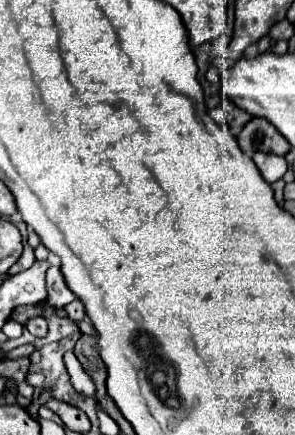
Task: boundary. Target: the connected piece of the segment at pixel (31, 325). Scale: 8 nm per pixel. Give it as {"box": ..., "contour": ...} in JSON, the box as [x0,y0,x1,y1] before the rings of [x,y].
{"box":[26,316,48,338],"contour":[[[42,316],[30,318],[28,324],[26,324],[26,328],[28,328],[28,332],[30,332],[32,336],[36,336],[36,338],[44,338],[44,336],[48,334],[48,322],[46,322],[46,318],[42,318]]]}

